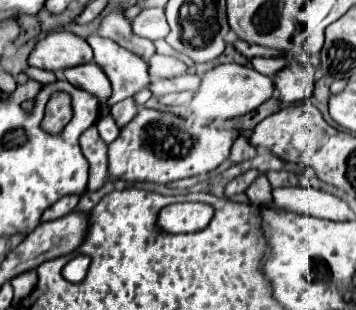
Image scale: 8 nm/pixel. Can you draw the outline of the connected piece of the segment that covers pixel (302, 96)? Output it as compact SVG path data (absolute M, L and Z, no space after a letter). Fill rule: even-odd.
M294 63L284 67L274 75L274 89L276 97L282 103L298 103L306 101L314 93L314 67Z

